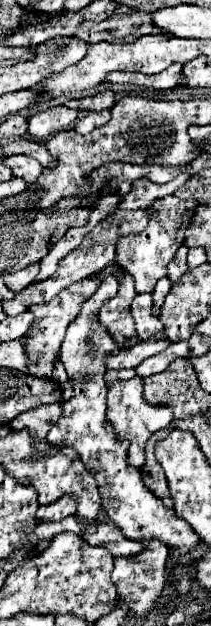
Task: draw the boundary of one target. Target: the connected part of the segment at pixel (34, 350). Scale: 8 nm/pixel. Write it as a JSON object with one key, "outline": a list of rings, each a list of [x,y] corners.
{"outline":[[[98,275],[86,277],[82,281],[76,281],[76,283],[68,285],[52,301],[30,307],[32,313],[34,313],[34,321],[32,321],[32,327],[28,329],[26,337],[22,337],[22,343],[24,343],[26,351],[30,353],[30,375],[34,375],[34,377],[50,377],[52,375],[52,361],[60,351],[60,343],[64,341],[66,327],[78,315],[78,309],[82,307],[82,301],[86,301],[86,297],[90,297],[90,293],[94,293],[94,289],[98,289],[100,283],[102,281],[100,281]]]}

